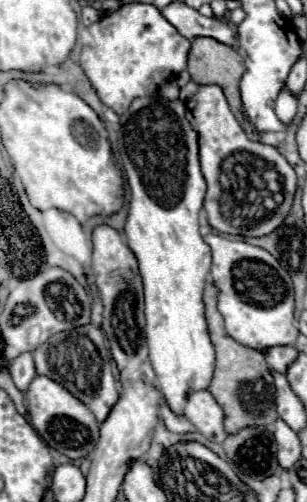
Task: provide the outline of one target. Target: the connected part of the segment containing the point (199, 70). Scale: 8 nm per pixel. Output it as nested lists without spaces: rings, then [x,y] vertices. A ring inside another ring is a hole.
[[[206,36],[194,38],[192,48],[188,52],[188,72],[190,72],[190,78],[198,84],[218,84],[224,90],[226,100],[228,100],[236,120],[246,122],[242,102],[240,102],[240,92],[238,92],[238,82],[240,82],[240,76],[244,74],[244,60],[232,46],[220,44],[218,40],[212,40]]]

